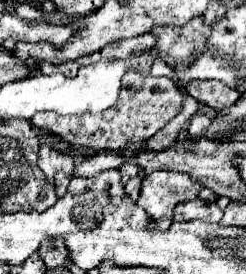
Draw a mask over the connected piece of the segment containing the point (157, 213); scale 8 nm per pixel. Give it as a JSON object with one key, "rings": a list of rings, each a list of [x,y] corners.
{"rings":[[[154,171],[144,177],[138,205],[148,213],[148,227],[154,231],[168,231],[172,225],[172,211],[180,201],[196,199],[200,191],[196,183],[186,173],[176,171]]]}

